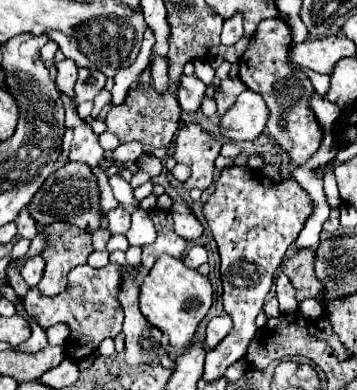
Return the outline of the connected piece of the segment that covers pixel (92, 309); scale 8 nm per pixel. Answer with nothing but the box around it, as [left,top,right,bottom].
[25,264,123,360]

